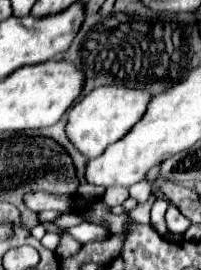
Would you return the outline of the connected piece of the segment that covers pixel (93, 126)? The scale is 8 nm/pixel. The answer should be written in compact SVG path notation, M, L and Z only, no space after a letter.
M97 87L67 111L65 133L73 147L87 159L93 159L105 151L107 145L119 141L145 113L151 95L141 89L127 87Z

